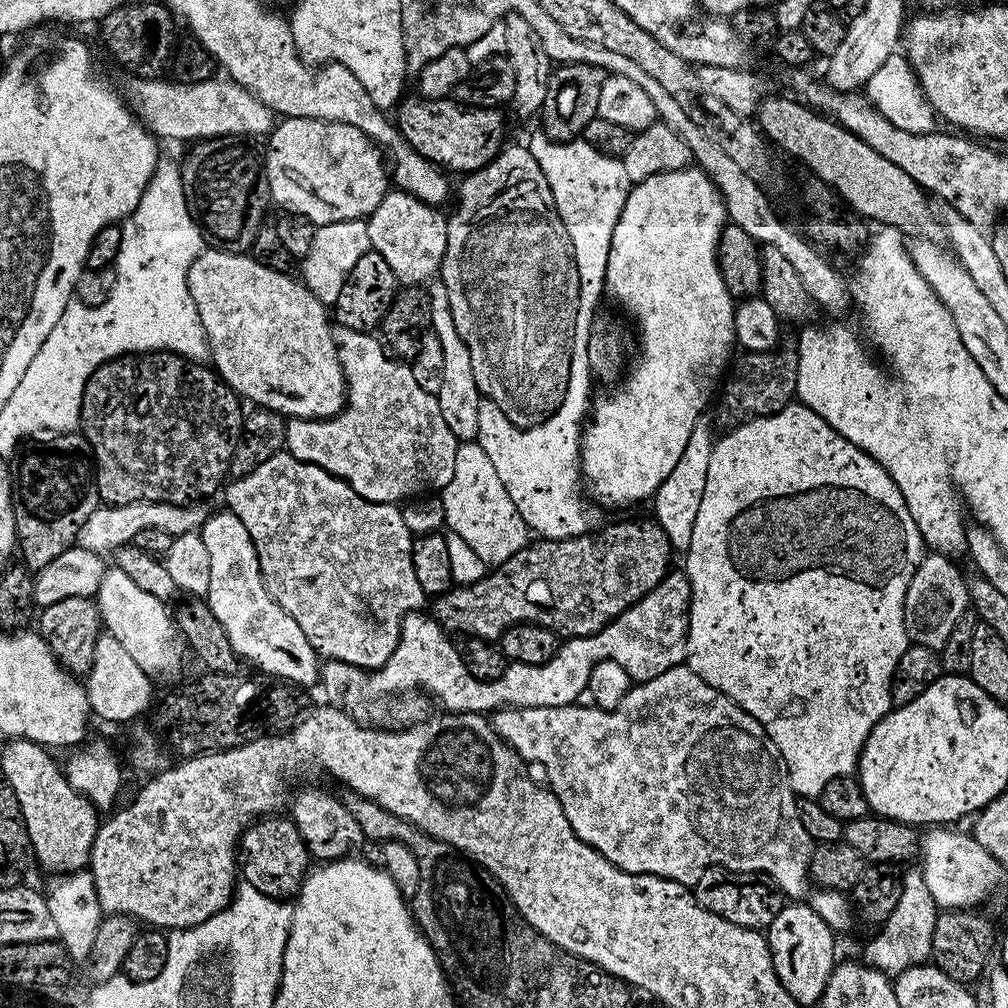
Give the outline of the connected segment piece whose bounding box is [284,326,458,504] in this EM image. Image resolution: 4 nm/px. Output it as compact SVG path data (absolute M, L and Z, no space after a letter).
M336 326L333 327L332 337L336 343L338 362L344 371L344 409L336 416L329 416L327 420L289 419L284 426L284 446L287 452L302 462L322 466L322 470L346 481L359 496L370 502L408 502L421 494L432 494L444 489L450 478L454 478L454 458L458 441L450 426L446 426L446 418L442 418L437 393L422 390L411 367L407 363L388 358L372 332L359 332Z

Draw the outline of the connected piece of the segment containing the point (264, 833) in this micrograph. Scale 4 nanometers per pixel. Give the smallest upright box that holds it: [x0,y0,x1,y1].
[238,814,310,901]

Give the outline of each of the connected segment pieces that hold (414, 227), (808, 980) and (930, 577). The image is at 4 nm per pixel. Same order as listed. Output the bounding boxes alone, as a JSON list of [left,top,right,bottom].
[[367,190,448,286],[766,902,838,1006],[904,551,970,650]]

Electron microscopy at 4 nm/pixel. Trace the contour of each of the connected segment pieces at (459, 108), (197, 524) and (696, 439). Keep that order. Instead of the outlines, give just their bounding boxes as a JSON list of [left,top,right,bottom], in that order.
[[395,98,505,173],[77,502,210,554],[654,419,714,554]]

